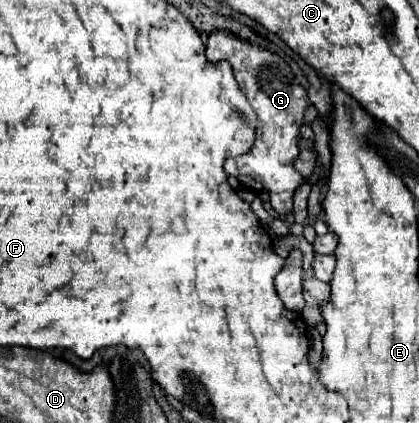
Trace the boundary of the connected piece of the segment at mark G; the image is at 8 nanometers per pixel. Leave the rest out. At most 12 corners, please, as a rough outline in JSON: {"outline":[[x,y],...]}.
{"outline":[[224,31],[206,57],[230,63],[258,117],[254,147],[224,171],[292,211],[306,91],[288,63]]}

